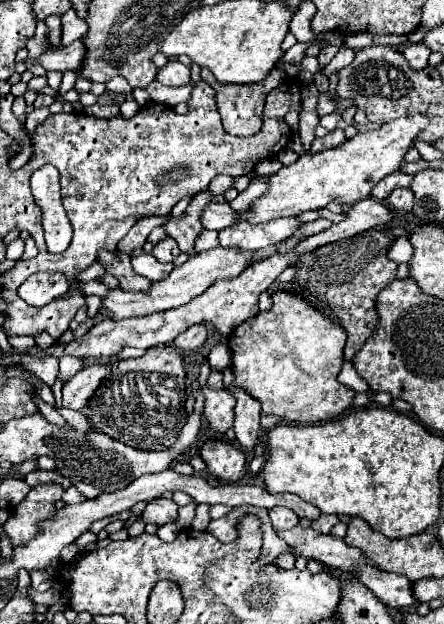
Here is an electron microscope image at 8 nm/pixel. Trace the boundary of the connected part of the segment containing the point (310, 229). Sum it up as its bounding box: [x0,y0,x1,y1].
[297,218,333,236]

